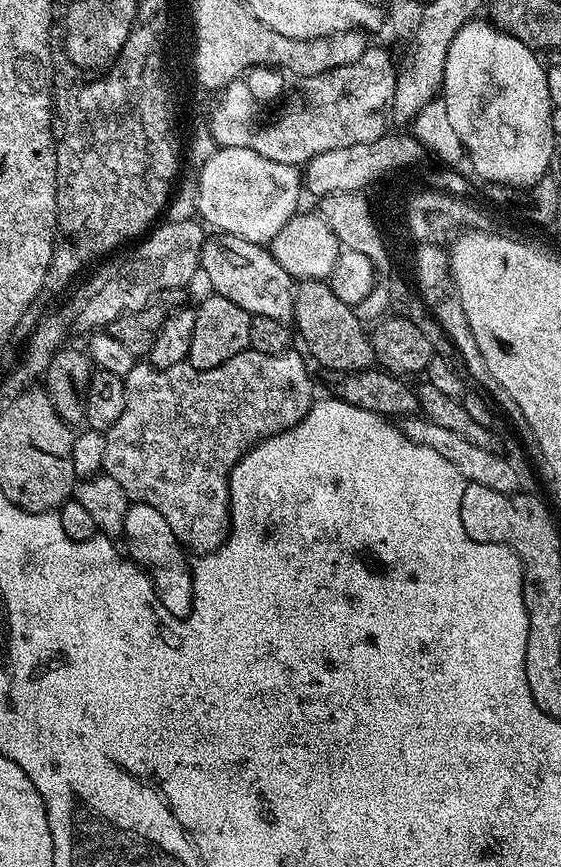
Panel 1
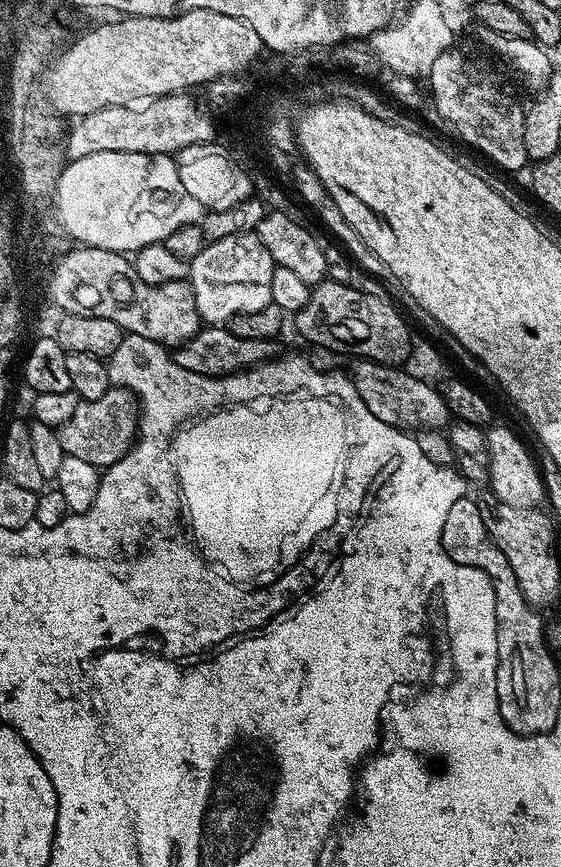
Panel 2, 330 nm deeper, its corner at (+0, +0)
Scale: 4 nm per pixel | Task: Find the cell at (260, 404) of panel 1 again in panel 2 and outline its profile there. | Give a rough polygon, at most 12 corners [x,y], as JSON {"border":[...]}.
{"border":[[119,386],[58,430],[65,456],[106,469],[136,443],[138,401]]}

